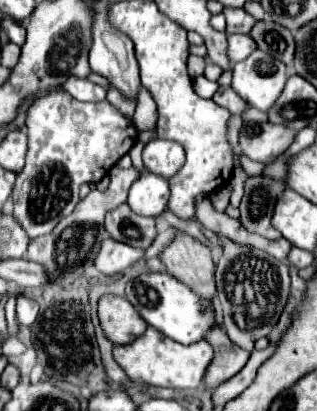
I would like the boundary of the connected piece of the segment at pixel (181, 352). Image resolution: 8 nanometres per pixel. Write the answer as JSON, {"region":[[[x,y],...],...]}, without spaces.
{"region":[[[148,326],[142,338],[136,338],[126,346],[116,346],[112,354],[130,380],[144,382],[150,386],[160,386],[160,388],[184,390],[184,388],[200,388],[202,376],[212,360],[212,346],[206,340],[184,346],[180,342],[174,342],[172,338],[166,338],[162,332],[154,330],[152,326]]]}

